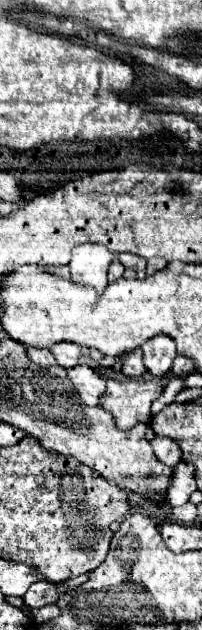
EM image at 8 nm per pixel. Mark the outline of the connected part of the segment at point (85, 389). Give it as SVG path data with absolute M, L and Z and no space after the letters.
M76 365L68 369L68 377L80 395L84 405L100 405L100 395L106 391L106 379L92 371L88 365Z

